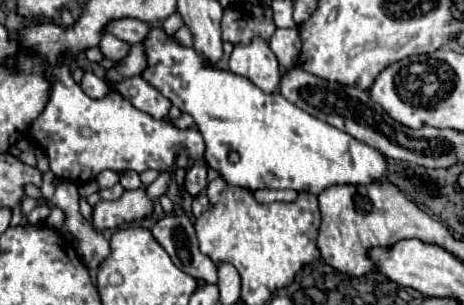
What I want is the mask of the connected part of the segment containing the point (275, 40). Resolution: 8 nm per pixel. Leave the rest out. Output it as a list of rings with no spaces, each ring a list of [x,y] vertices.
[[[276,29],[276,33],[270,39],[270,49],[278,59],[278,65],[282,71],[294,67],[298,63],[300,55],[300,37],[296,29]]]

